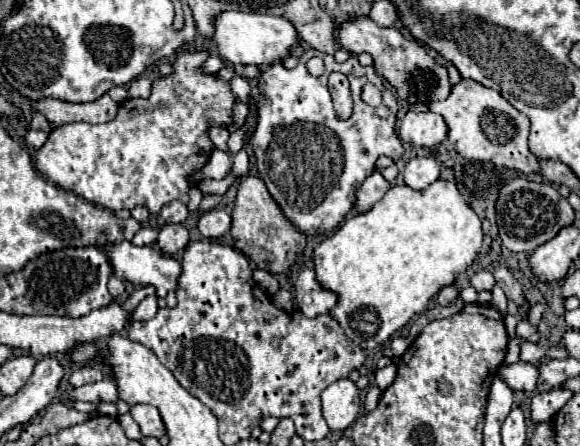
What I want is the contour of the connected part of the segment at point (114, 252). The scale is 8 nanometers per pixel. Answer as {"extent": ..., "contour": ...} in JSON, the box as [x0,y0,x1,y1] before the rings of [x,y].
{"extent":[103,239,181,297],"contour":[[[123,239],[119,243],[105,243],[103,253],[107,255],[107,259],[111,263],[113,275],[119,277],[119,279],[123,279],[123,281],[129,281],[133,285],[155,285],[159,297],[165,297],[167,291],[171,291],[171,289],[177,287],[177,279],[179,279],[179,273],[181,273],[179,261],[175,257],[171,257],[171,255],[165,257],[155,247],[147,247],[147,245],[137,247],[131,241]]]}

